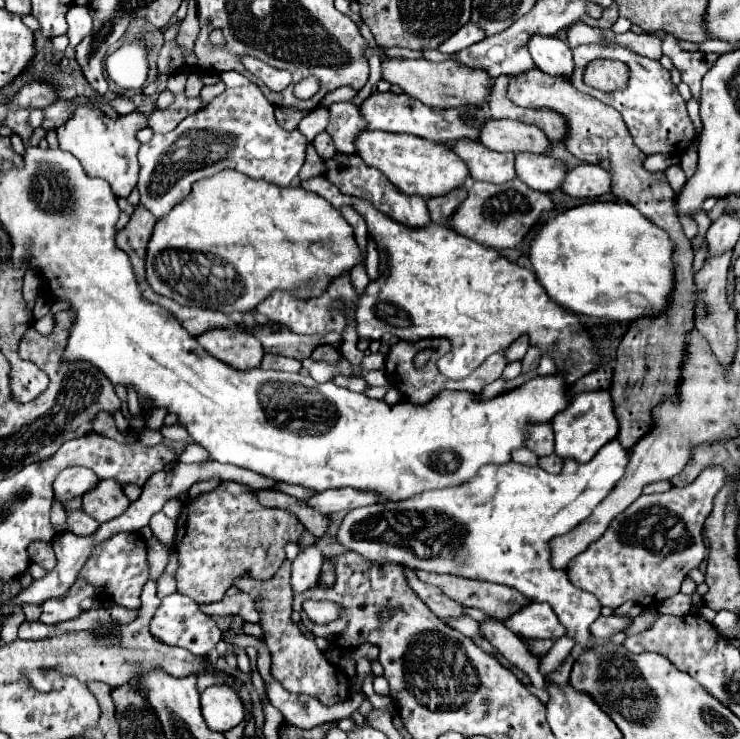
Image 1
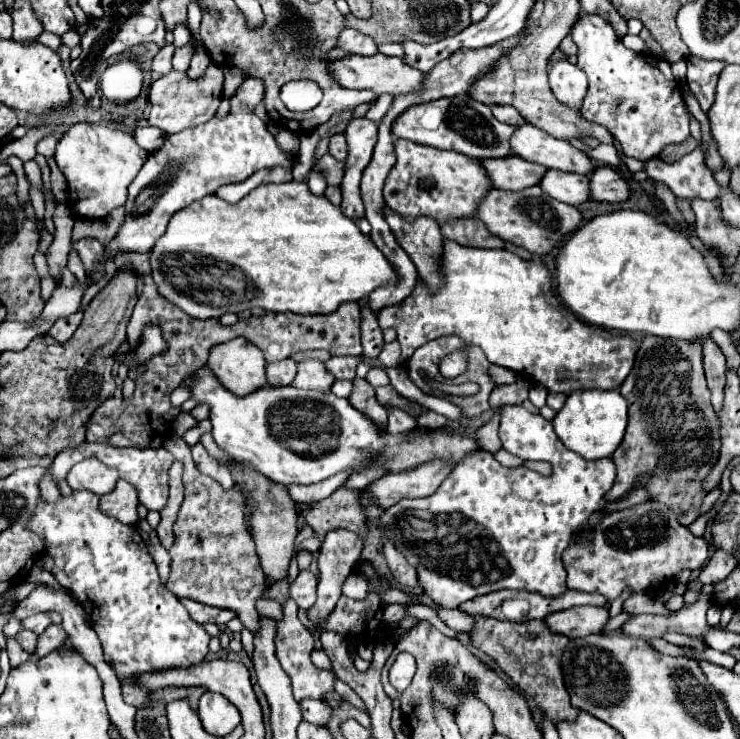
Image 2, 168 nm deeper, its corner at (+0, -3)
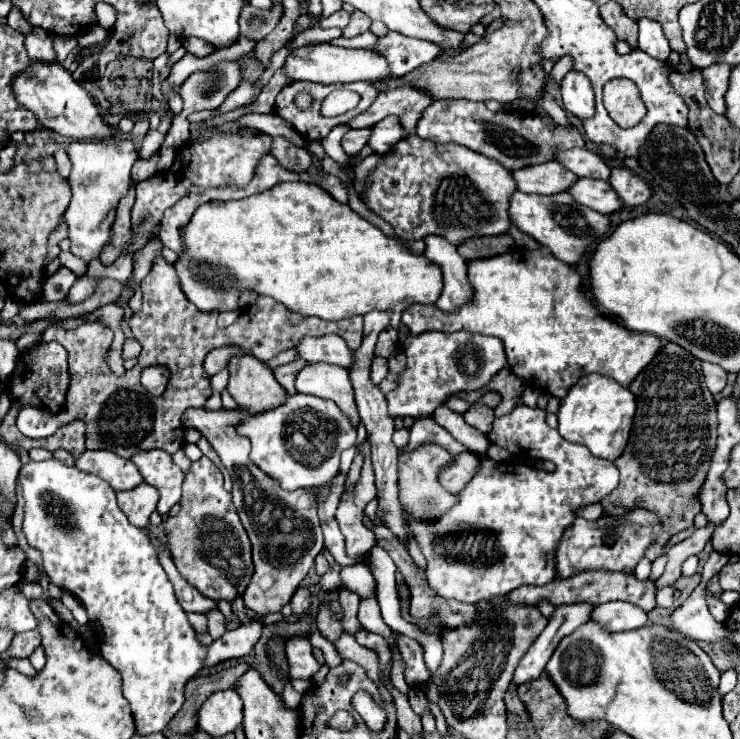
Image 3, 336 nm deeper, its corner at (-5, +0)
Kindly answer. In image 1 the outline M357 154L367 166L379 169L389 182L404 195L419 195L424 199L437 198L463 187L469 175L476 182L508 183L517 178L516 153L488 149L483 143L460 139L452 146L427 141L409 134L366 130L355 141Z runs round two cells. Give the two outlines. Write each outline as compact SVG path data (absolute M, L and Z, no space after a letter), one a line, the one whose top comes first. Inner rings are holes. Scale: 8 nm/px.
M366 130L355 141L357 154L367 166L379 169L389 182L404 195L419 195L424 199L437 198L463 187L469 177L465 161L456 155L452 146L446 143L427 141L409 134L388 133L379 130Z
M460 139L452 149L465 161L470 176L476 182L502 184L517 178L516 153L493 151L470 139Z

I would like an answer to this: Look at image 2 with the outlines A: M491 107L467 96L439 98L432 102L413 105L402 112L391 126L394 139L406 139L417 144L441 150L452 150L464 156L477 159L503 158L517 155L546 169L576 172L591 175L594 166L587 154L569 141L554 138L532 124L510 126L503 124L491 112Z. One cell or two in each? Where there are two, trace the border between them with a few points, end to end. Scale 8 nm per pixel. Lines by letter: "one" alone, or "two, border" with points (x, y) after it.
A: two, border (515, 126), (509, 136), (509, 147), (513, 154)

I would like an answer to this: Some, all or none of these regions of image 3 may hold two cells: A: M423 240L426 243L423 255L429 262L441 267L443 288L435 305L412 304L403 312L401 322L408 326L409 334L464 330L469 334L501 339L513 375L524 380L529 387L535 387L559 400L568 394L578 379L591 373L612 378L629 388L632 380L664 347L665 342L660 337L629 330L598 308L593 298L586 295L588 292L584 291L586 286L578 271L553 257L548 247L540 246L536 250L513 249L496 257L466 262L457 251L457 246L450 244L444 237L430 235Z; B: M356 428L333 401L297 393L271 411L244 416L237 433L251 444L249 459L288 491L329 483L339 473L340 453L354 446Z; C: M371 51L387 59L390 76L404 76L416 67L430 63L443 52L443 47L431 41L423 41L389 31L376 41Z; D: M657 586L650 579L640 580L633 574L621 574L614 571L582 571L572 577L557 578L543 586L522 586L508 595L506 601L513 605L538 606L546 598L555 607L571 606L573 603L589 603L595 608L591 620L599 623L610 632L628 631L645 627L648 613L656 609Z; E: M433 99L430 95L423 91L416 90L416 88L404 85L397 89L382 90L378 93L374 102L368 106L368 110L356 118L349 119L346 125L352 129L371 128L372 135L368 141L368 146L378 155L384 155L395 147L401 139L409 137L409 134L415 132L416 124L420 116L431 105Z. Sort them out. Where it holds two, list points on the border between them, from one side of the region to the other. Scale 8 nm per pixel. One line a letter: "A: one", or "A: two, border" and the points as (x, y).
A: two, border (467, 262), (468, 282), (473, 290), (472, 298), (454, 311), (445, 311), (435, 306)
B: one
C: one
D: two, border (594, 605), (601, 602), (624, 600), (636, 604), (646, 612)
E: two, border (371, 128), (382, 118), (392, 114), (399, 119), (402, 127), (409, 133)

